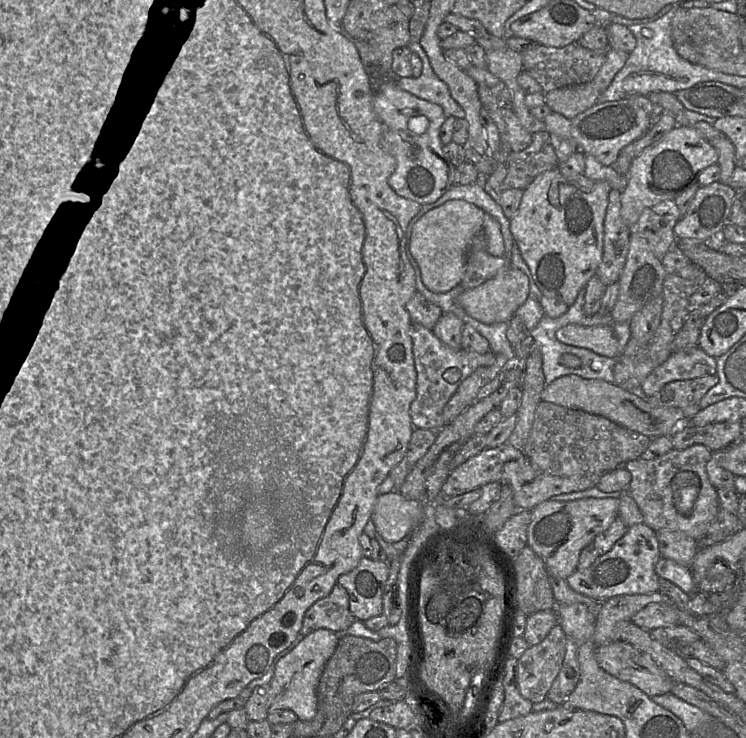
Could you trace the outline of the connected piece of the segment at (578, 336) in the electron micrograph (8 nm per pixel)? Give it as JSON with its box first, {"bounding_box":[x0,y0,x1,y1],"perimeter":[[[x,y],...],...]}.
{"bounding_box":[555,324,618,357],"perimeter":[[[569,324],[557,330],[555,336],[563,344],[585,348],[600,356],[615,357],[618,354],[618,341],[610,326]]]}

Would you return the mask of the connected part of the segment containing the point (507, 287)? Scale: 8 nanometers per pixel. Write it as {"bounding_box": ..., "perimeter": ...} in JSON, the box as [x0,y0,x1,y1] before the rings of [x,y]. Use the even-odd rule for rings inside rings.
{"bounding_box":[458,265,530,324],"perimeter":[[[509,265],[482,285],[465,289],[458,296],[458,304],[469,316],[484,324],[509,322],[518,308],[528,299],[529,291],[530,285],[525,273]]]}

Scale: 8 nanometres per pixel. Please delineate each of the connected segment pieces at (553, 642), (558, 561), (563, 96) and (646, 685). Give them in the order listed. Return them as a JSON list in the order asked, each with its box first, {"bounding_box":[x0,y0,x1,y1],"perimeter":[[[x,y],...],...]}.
[{"bounding_box":[517,623,566,704],"perimeter":[[[557,623],[539,644],[528,647],[518,659],[517,686],[521,696],[533,704],[547,698],[566,653],[566,636]]]},{"bounding_box":[527,498,618,579],"perimeter":[[[618,498],[543,501],[531,510],[527,545],[544,561],[549,576],[567,579],[577,569],[582,549],[616,519],[618,507]]]},{"bounding_box":[544,81,600,119],"perimeter":[[[591,81],[544,93],[544,101],[552,112],[561,114],[567,119],[572,119],[597,104],[600,93]]]},{"bounding_box":[595,642,673,697],"perimeter":[[[628,642],[597,646],[595,659],[606,673],[633,684],[650,697],[671,691],[673,681],[652,657]]]}]

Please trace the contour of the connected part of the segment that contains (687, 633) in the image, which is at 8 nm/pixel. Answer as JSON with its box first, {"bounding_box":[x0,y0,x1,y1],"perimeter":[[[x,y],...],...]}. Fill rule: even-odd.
{"bounding_box":[650,624,700,659],"perimeter":[[[679,624],[655,628],[650,631],[650,635],[683,659],[692,657],[692,644],[700,640],[697,633]]]}

